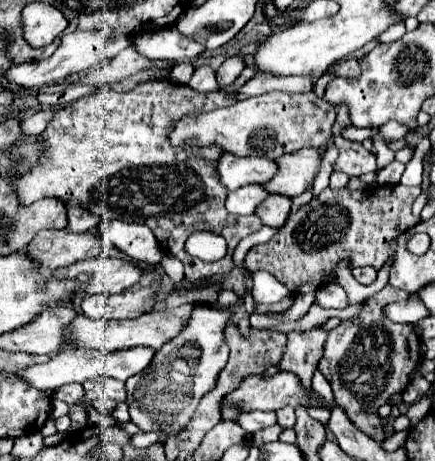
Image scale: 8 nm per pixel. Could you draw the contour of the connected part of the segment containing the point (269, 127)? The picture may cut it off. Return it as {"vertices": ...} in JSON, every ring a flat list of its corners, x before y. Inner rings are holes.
{"vertices":[[272,91,266,95,250,97,238,101,224,109,214,109,210,113,188,115,172,131,172,145,220,145,224,151,234,155,252,155,278,159,280,155,294,153,302,147,320,147,332,135,332,125,336,119,336,109,328,101,316,97,314,91,308,93,280,93]]}

